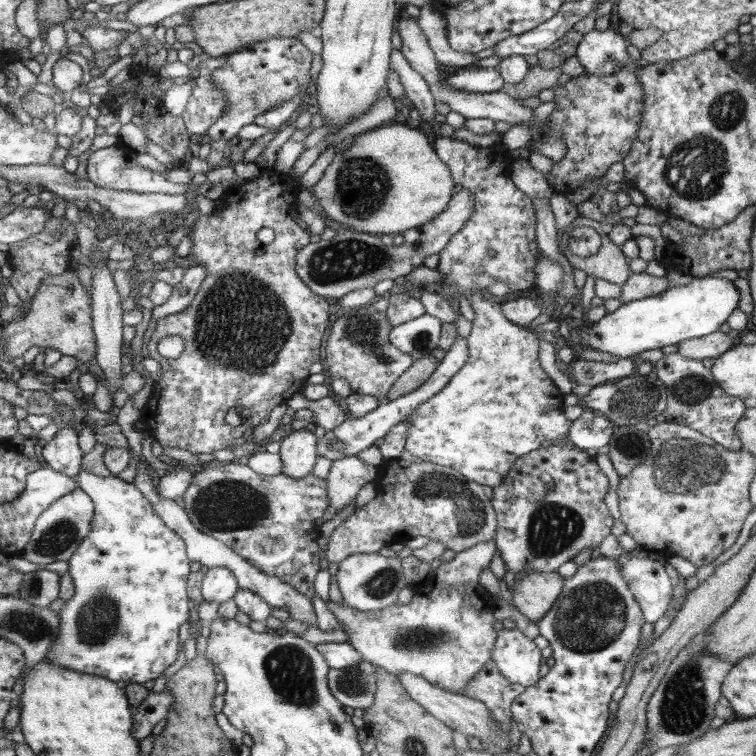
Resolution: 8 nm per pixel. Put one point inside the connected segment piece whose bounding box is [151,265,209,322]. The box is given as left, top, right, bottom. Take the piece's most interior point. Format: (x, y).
(182, 294)

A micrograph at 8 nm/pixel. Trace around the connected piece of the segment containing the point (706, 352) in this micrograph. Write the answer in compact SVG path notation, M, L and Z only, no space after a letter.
M718 331L717 333L710 334L708 337L694 338L690 341L678 343L678 354L682 358L690 358L690 360L717 359L735 347L737 343L737 339Z

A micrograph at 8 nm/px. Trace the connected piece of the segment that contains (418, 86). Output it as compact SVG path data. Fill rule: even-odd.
M400 49L393 50L392 63L394 70L400 75L400 82L405 88L407 101L410 101L413 108L416 108L421 114L421 122L433 125L435 123L434 115L437 113L434 107L436 98L430 90L428 81L424 80L424 77L410 66Z

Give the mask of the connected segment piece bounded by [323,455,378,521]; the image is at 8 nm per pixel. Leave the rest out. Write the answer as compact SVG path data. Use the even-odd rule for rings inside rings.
M348 455L332 462L327 477L330 502L323 521L334 518L344 506L355 500L362 486L375 482L377 470L356 455Z

